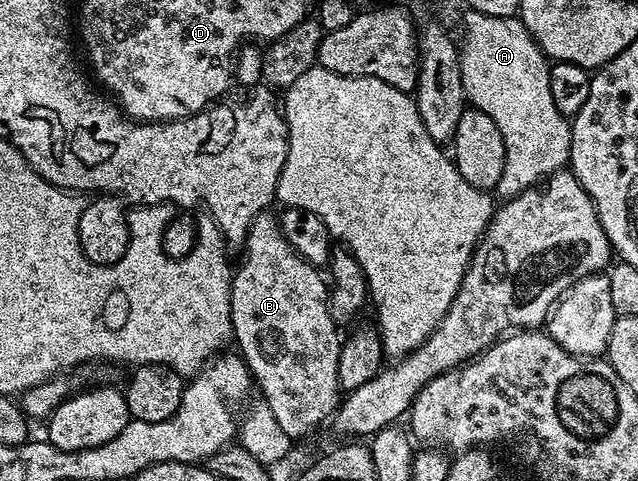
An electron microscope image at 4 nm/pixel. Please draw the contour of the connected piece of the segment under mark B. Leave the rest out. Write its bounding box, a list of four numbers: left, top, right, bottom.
[230,210,342,438]

